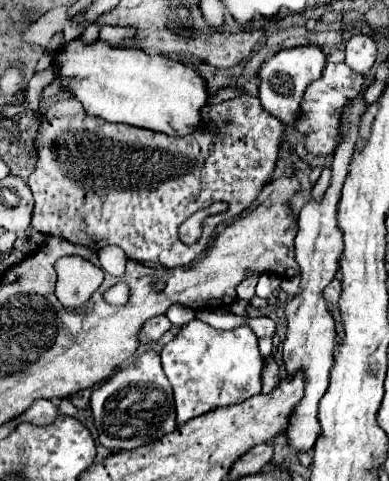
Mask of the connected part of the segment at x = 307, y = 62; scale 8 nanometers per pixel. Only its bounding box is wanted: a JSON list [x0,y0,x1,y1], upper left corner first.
[257,44,325,124]

